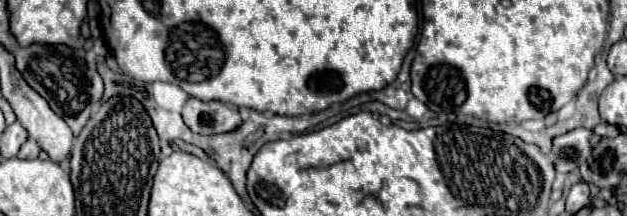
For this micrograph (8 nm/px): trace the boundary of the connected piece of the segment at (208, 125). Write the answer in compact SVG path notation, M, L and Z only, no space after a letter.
M190 97L186 101L182 117L192 131L202 135L232 131L242 123L236 107L228 107L222 101L200 101L196 97Z

